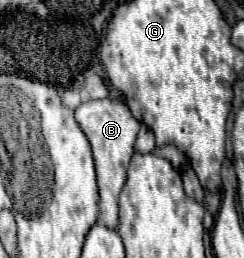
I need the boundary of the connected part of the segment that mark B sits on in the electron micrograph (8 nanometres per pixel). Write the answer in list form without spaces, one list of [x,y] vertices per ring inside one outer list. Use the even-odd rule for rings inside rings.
[[[113,98],[83,102],[75,110],[75,118],[77,118],[81,130],[85,132],[85,136],[91,142],[91,148],[93,148],[97,186],[99,186],[99,220],[109,228],[117,228],[117,202],[119,202],[121,188],[125,184],[129,160],[135,152],[133,146],[135,146],[135,138],[137,138],[141,124],[131,114],[131,110],[127,108],[125,102],[113,100]]]

